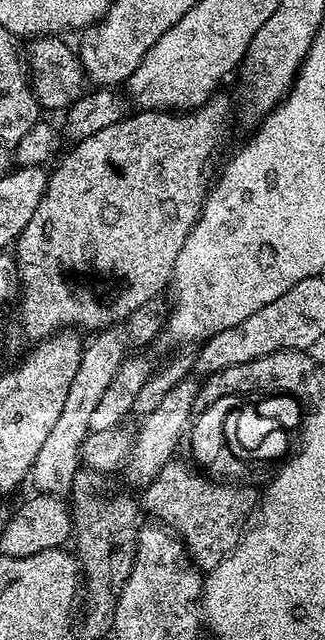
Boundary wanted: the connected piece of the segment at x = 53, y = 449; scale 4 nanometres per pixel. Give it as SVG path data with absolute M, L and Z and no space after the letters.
M108 328L100 330L94 335L92 342L88 341L83 347L81 364L77 364L77 376L73 376L73 384L69 384L69 396L65 396L65 404L61 407L61 417L57 424L53 424L45 444L41 444L37 452L37 460L33 460L33 468L29 475L29 482L40 494L56 496L70 495L73 488L73 476L81 469L79 446L87 434L93 429L93 411L98 401L105 394L105 388L113 380L119 370L119 364L125 357L124 343L118 329Z

